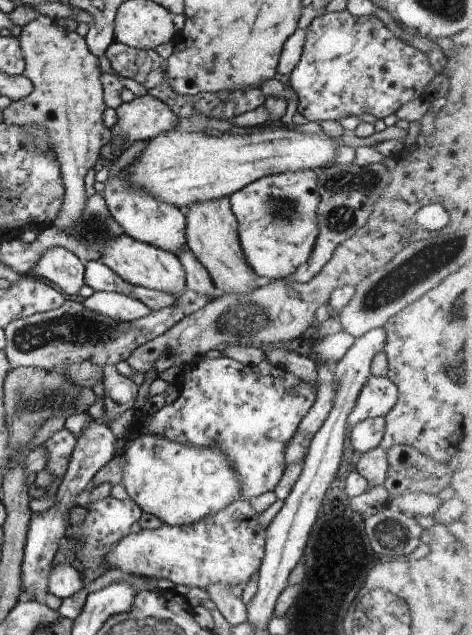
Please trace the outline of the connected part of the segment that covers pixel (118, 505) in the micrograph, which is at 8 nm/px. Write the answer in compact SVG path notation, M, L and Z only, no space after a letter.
M108 496L105 499L96 499L86 506L87 512L84 521L79 525L70 525L66 527L65 537L77 539L78 546L75 548L75 556L80 560L85 568L84 579L94 580L98 575L104 573L110 568L105 566L105 556L119 540L128 536L130 527L134 522L138 522L141 517L141 508L130 498L125 501Z

